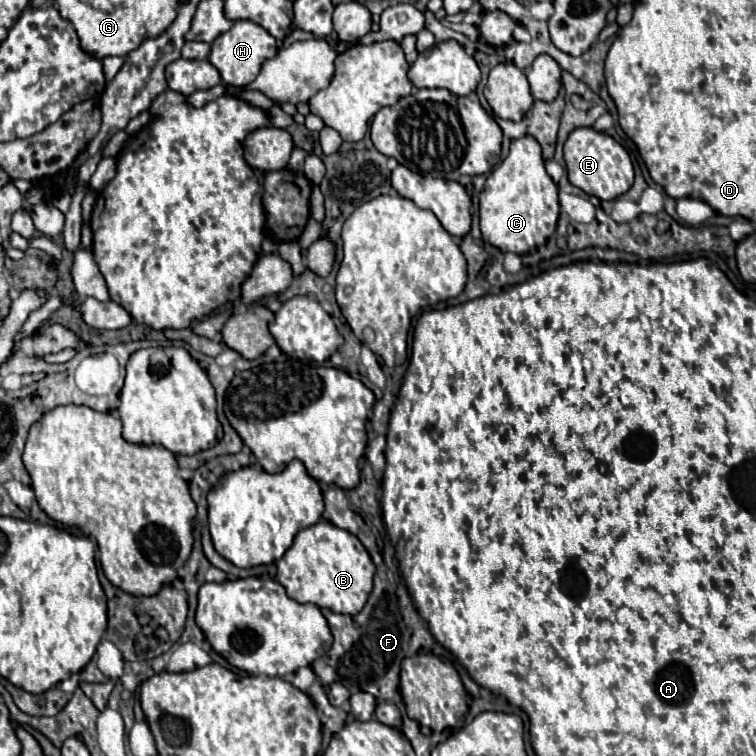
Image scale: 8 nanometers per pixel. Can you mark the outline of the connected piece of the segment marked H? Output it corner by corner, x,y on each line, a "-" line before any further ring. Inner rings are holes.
234,21
230,31
222,33
222,35
218,35
218,39
214,39
212,51
210,51
210,63
220,71
222,81
226,85
242,87
242,85
252,83
258,77
262,63
266,59
272,59
276,53
278,53
276,39
266,29
262,29
254,21

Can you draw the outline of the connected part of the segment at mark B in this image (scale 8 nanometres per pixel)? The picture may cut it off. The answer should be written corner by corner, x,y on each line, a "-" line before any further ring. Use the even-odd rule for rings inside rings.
326,519
302,529
294,537
294,545
284,553
276,567
278,581
286,587
286,593
294,601
312,603
352,617
362,611
372,591
372,579
376,573
376,567
360,539

